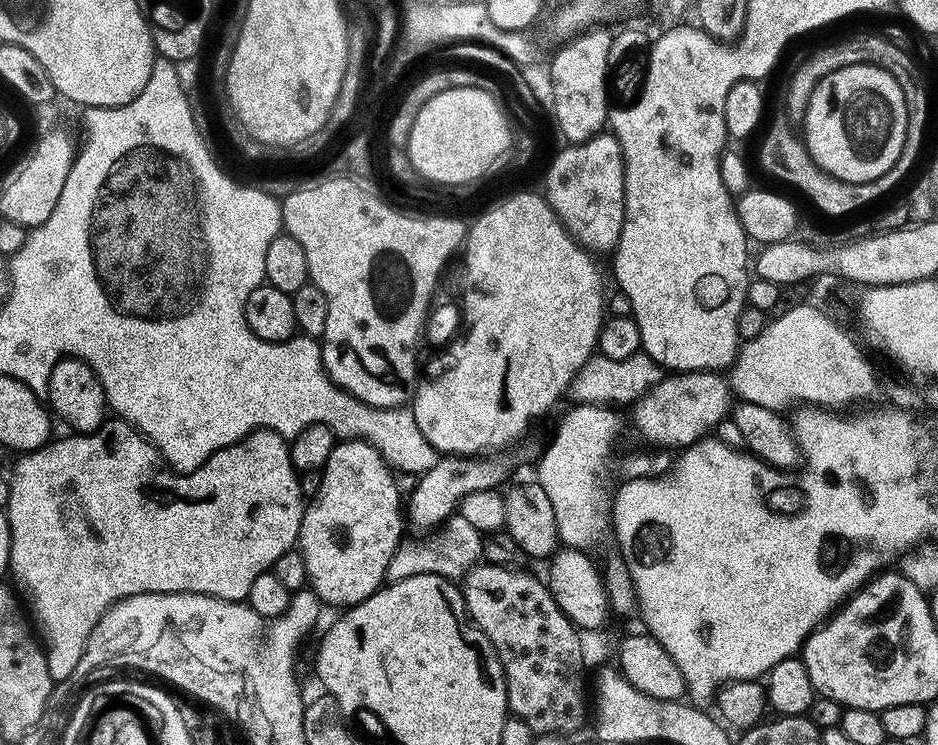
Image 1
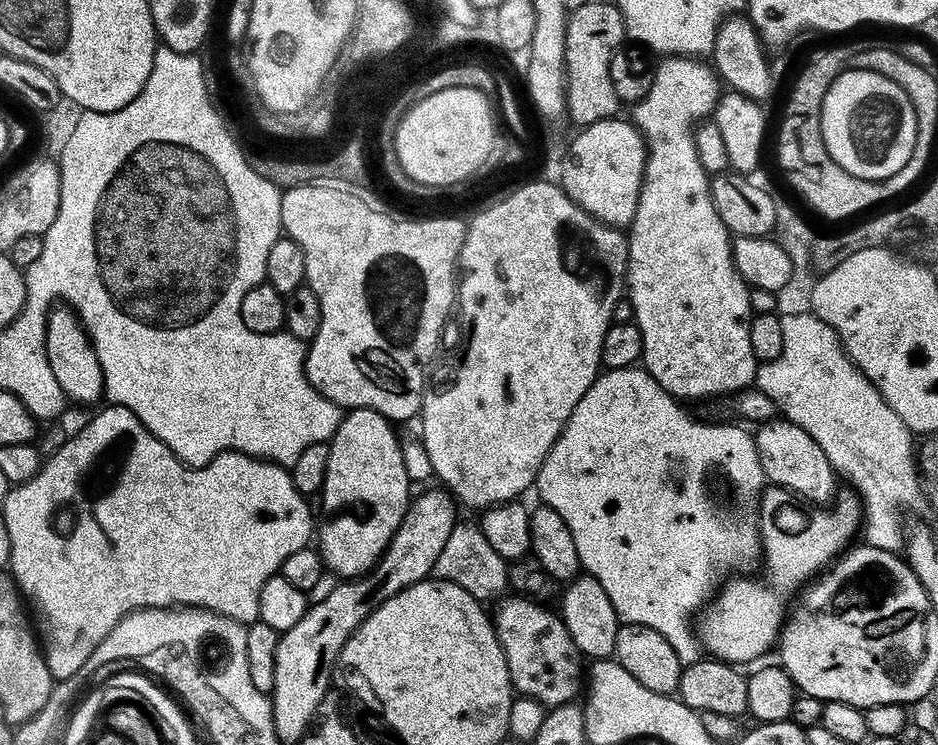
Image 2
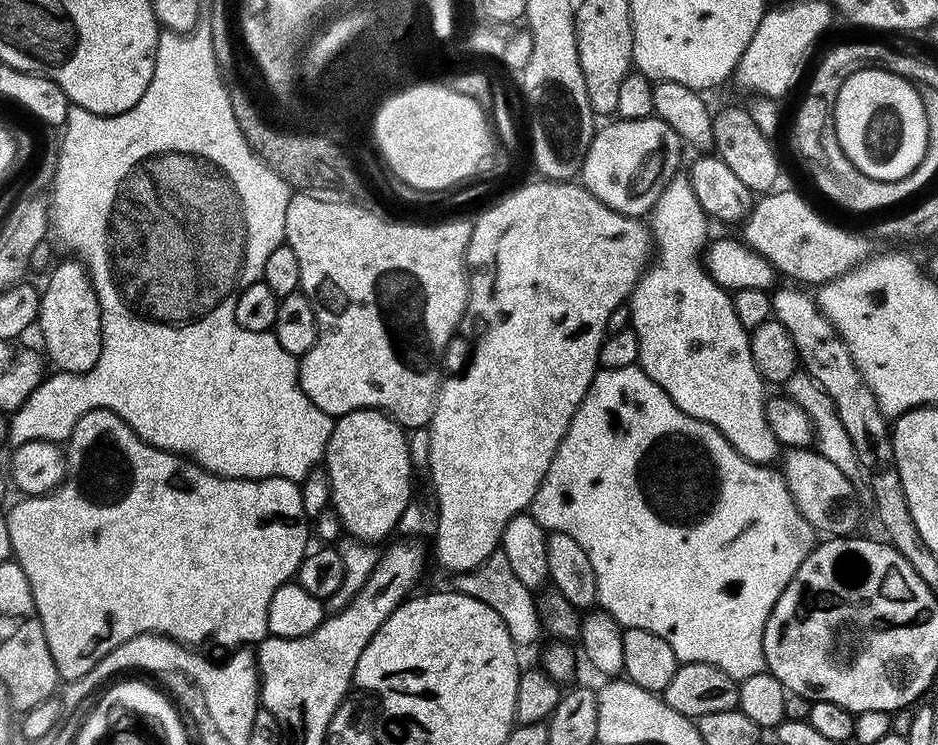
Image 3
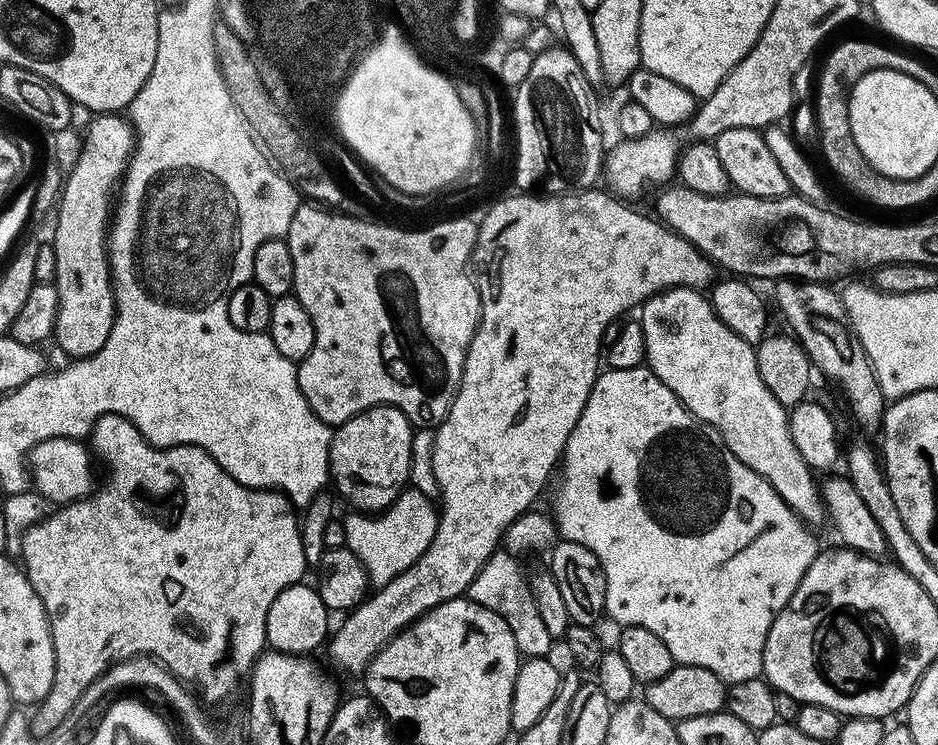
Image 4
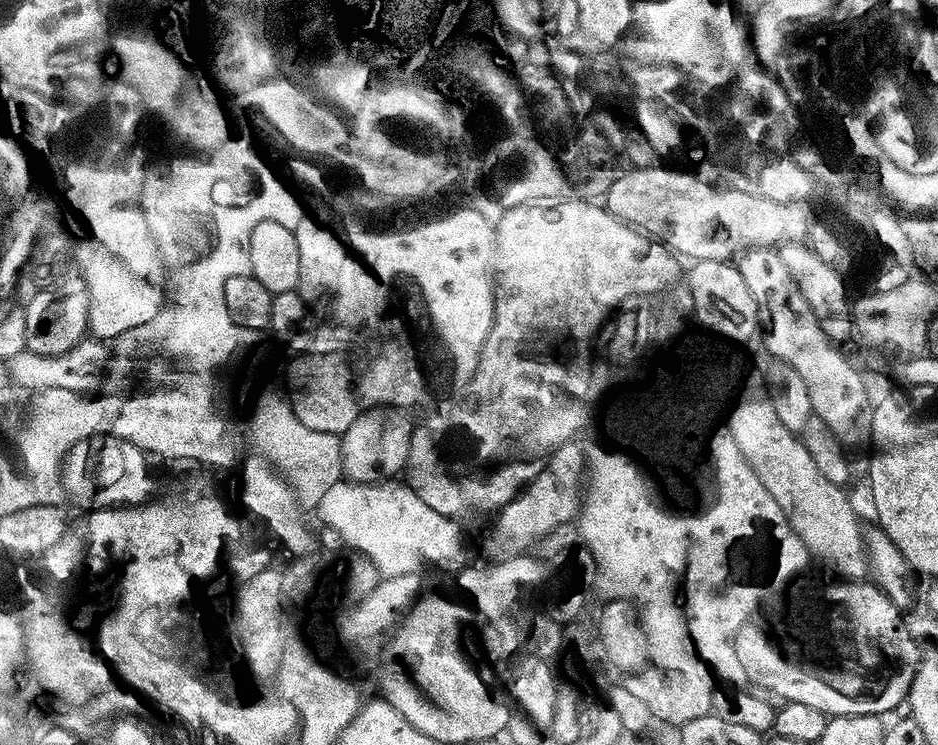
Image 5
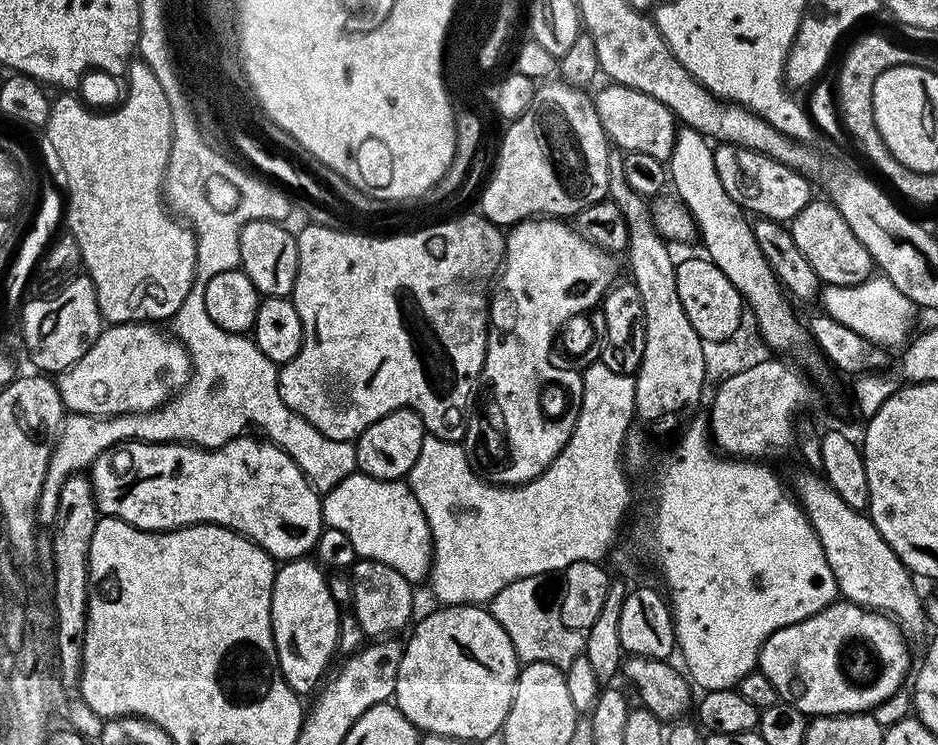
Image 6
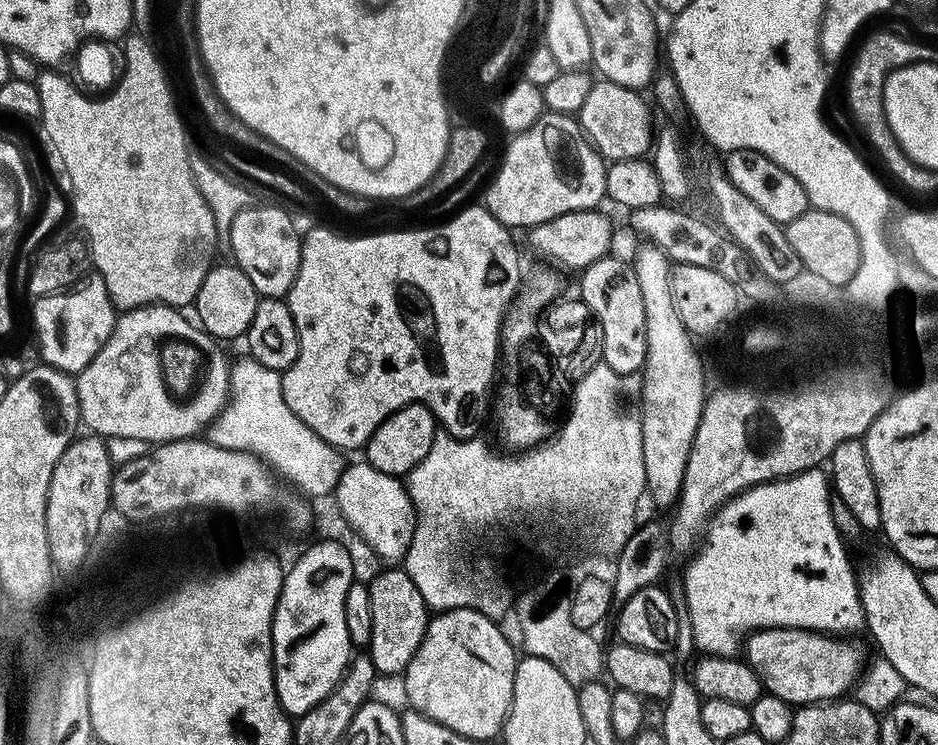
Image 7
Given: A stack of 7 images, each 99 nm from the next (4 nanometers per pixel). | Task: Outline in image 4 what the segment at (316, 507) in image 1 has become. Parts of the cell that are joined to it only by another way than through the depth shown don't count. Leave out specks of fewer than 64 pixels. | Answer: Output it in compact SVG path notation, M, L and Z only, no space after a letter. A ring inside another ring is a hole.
M380 404L352 416L333 431L330 446L330 480L361 513L388 509L409 483L414 426L400 408Z

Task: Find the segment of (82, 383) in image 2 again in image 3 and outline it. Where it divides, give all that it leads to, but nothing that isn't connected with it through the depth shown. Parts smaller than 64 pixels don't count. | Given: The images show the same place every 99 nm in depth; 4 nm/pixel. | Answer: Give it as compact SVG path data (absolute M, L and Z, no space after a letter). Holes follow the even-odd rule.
M68 276L60 280L48 293L42 296L42 343L52 366L57 372L71 376L87 376L97 369L102 354L100 341L100 314L96 309L95 298L83 279Z

